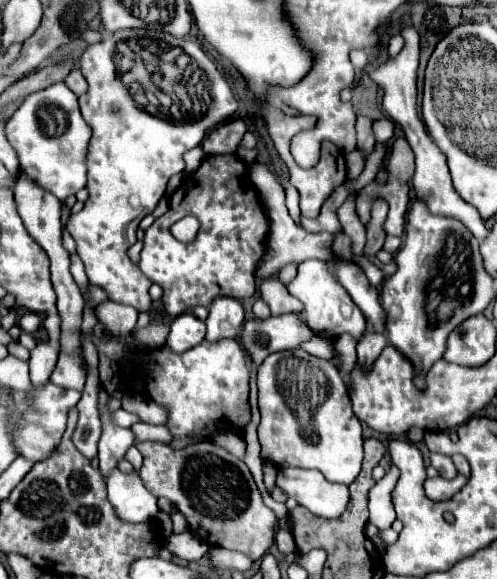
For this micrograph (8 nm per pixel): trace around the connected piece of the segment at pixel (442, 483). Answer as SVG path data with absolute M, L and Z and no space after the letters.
M457 475L455 479L443 479L443 477L427 479L425 493L433 501L445 501L445 499L451 499L465 483L467 483L467 477L463 477L463 475Z

